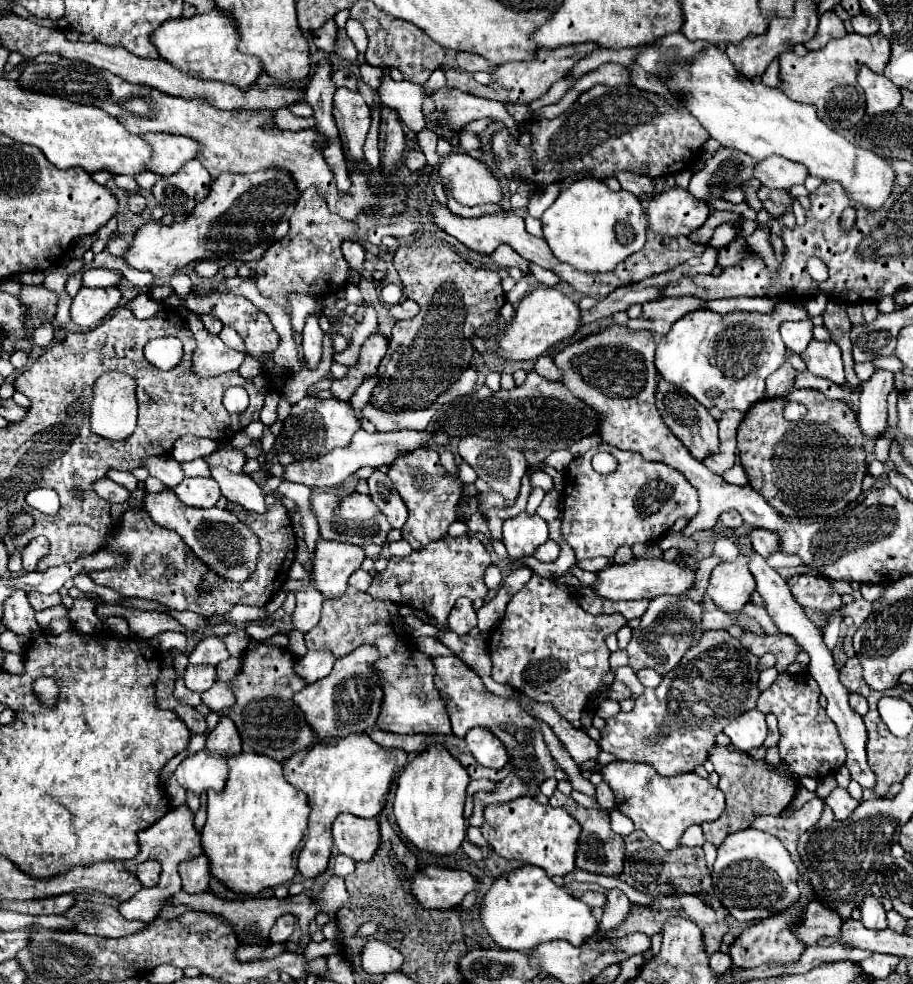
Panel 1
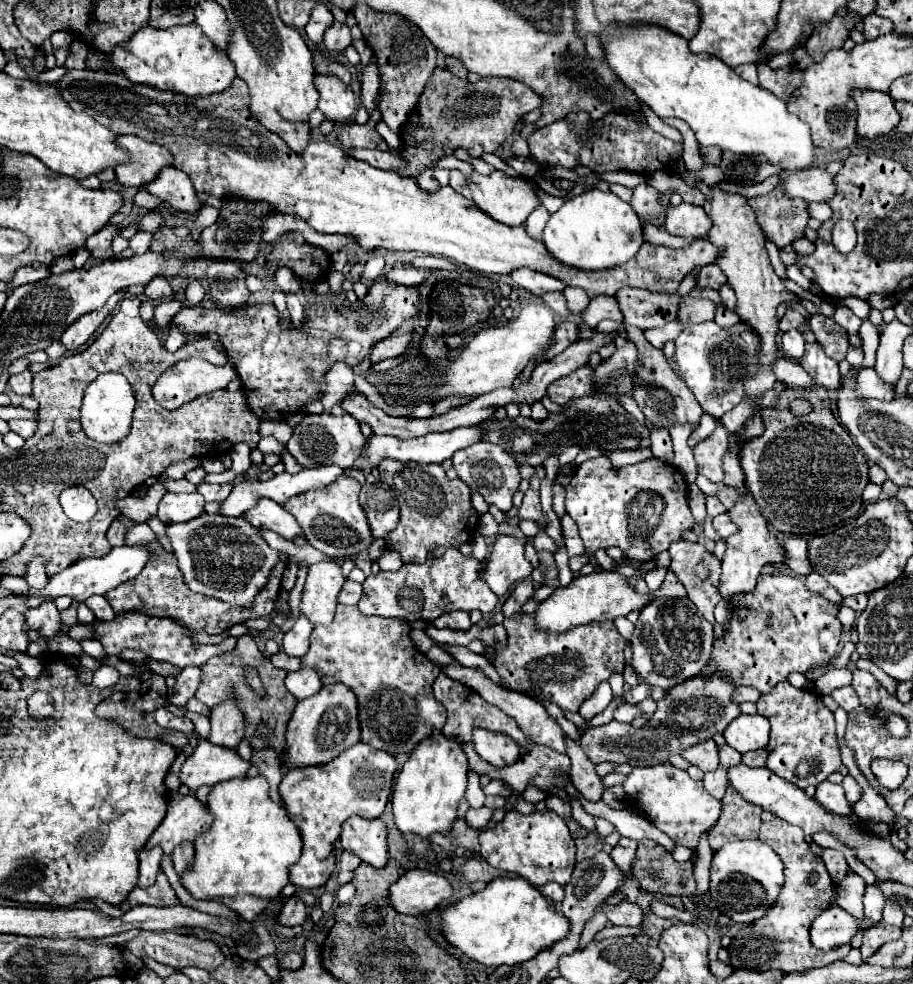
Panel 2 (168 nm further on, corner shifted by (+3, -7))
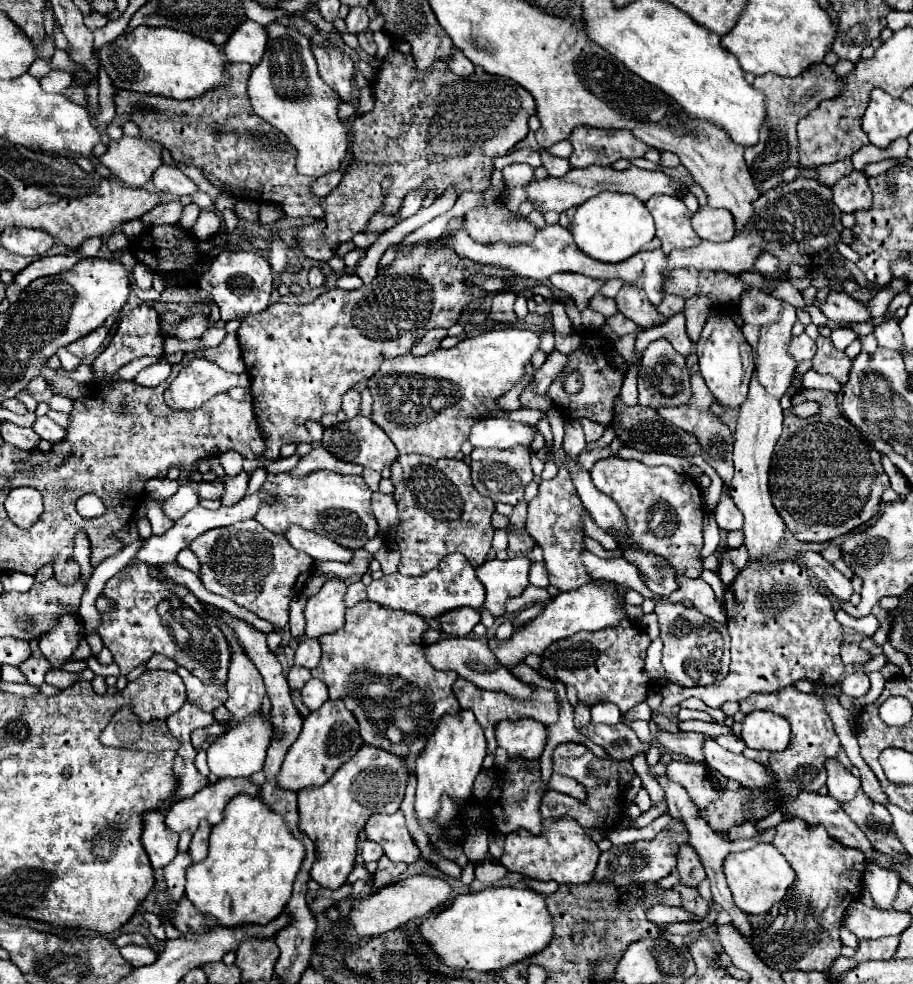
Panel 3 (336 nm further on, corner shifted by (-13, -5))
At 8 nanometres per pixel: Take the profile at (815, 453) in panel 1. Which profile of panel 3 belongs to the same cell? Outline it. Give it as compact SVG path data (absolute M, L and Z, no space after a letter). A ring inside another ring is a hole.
M802 390L792 396L792 404L810 400L810 394L820 404L820 412L804 420L786 412L784 432L772 460L770 492L786 528L798 540L828 542L874 518L880 508L880 496L890 486L890 480L880 464L880 454L838 410L838 394Z

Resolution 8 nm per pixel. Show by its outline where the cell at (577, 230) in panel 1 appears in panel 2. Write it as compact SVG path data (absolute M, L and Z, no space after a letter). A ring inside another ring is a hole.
M592 188L564 202L564 206L550 216L542 232L542 242L548 252L566 266L578 270L606 270L628 262L644 244L644 236L642 224L628 202L612 192Z

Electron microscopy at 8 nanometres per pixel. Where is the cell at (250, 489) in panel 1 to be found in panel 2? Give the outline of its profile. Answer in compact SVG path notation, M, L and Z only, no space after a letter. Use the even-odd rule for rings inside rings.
M260 498L254 508L244 512L244 518L256 528L270 528L278 532L286 540L292 540L296 534L302 534L296 518L292 518L292 514L284 510L284 506L268 498Z

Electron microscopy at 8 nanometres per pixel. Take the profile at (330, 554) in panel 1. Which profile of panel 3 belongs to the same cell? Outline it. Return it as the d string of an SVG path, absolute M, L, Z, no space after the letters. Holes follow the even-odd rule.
M328 580L318 594L308 598L304 608L308 638L320 638L322 634L336 632L344 626L344 592L346 584L342 580Z

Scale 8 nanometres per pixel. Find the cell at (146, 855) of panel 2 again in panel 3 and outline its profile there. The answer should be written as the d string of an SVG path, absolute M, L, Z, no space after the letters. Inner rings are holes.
M150 810L142 814L144 830L142 830L142 844L150 856L152 868L160 870L164 868L178 852L178 834L168 830L164 824L164 812Z

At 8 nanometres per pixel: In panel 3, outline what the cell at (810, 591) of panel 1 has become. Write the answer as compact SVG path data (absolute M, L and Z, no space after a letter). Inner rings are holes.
M750 560L734 578L724 592L724 610L728 616L728 634L732 638L732 662L730 674L726 680L714 686L694 686L682 688L668 682L662 692L662 710L670 710L682 700L696 696L710 708L720 708L726 700L744 700L754 692L776 692L784 686L792 686L798 680L810 680L816 686L836 684L844 674L844 664L840 660L840 644L844 642L842 626L834 618L834 606L828 596L822 596L812 584L808 570L794 560L768 562L768 560Z

